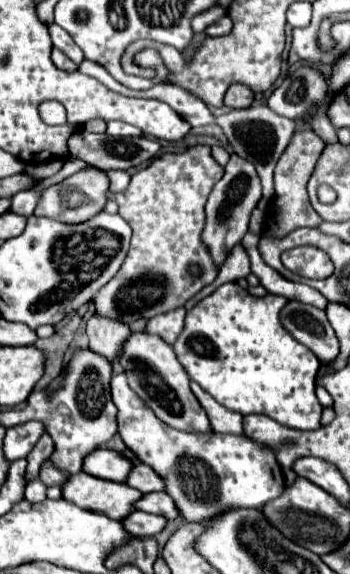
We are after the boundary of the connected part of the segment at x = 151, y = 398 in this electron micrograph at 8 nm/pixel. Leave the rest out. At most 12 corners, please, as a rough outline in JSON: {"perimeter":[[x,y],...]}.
{"perimeter":[[131,331],[117,361],[163,423],[211,431],[159,335]]}

